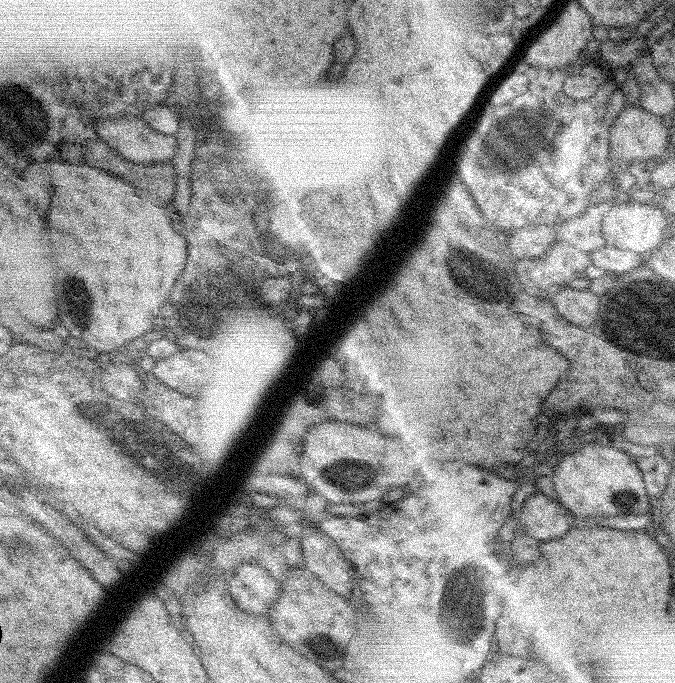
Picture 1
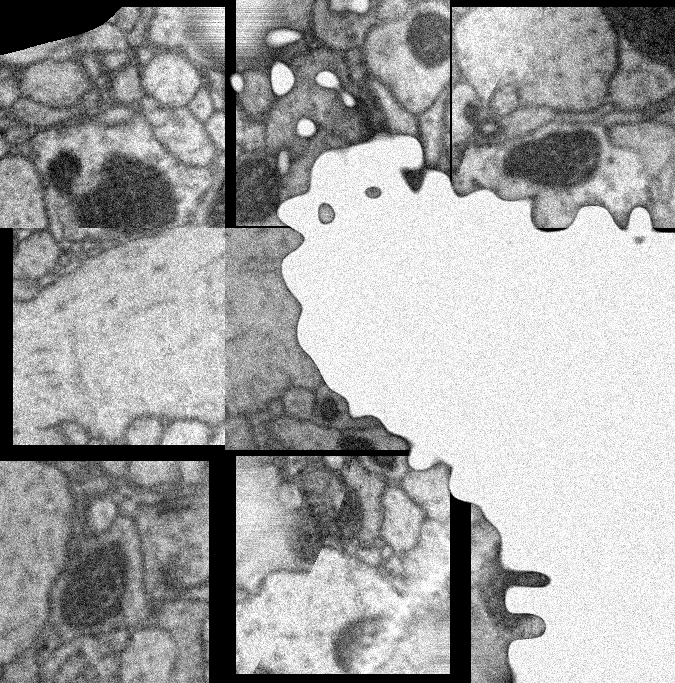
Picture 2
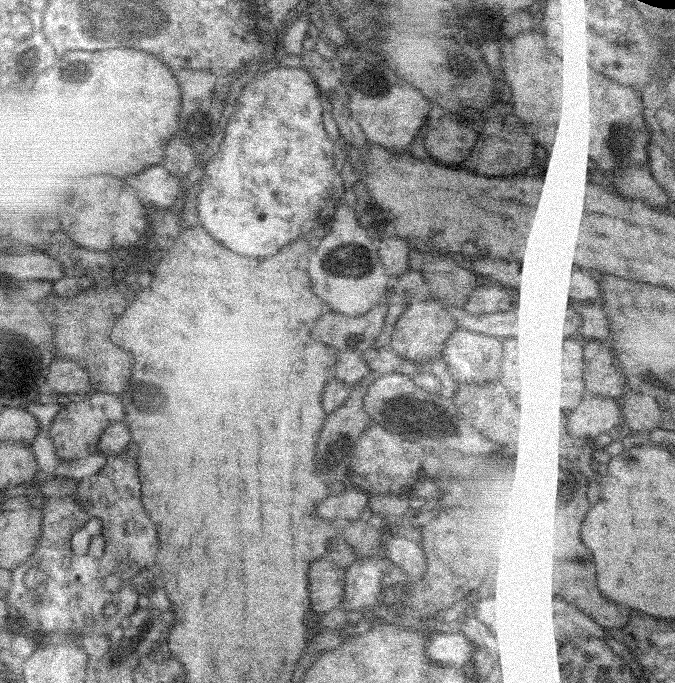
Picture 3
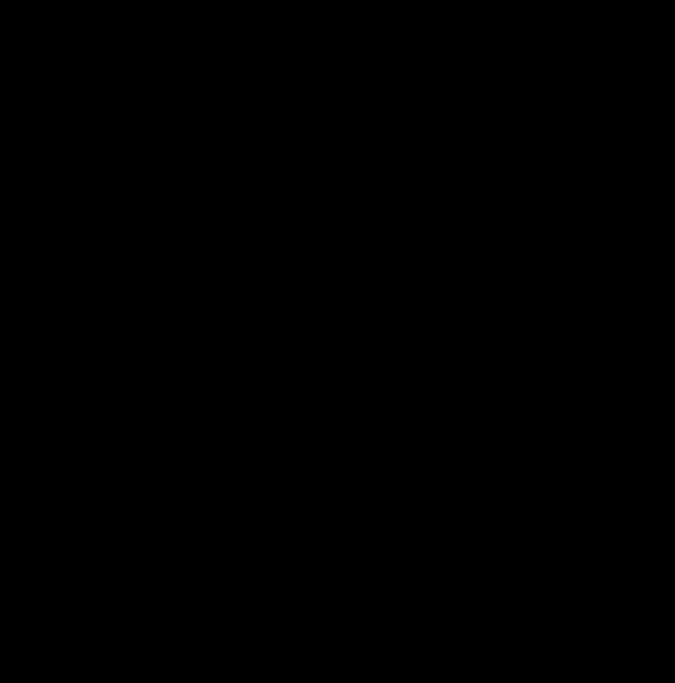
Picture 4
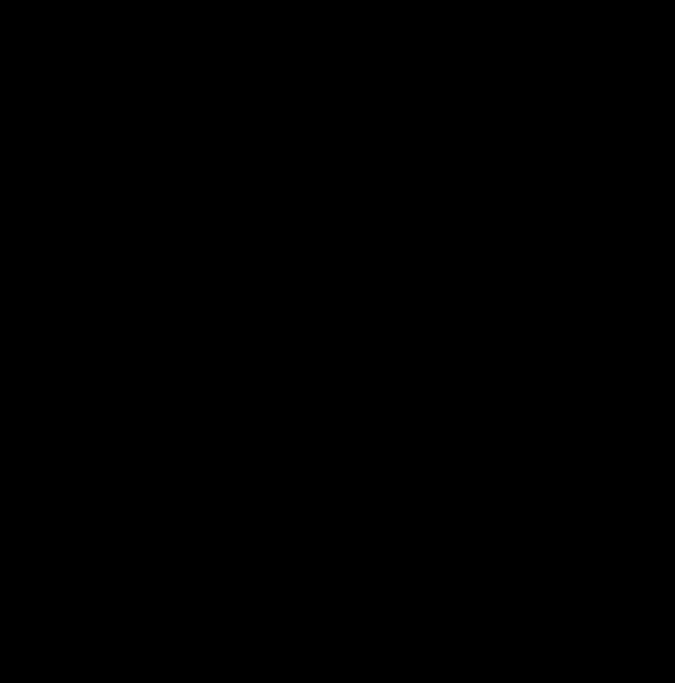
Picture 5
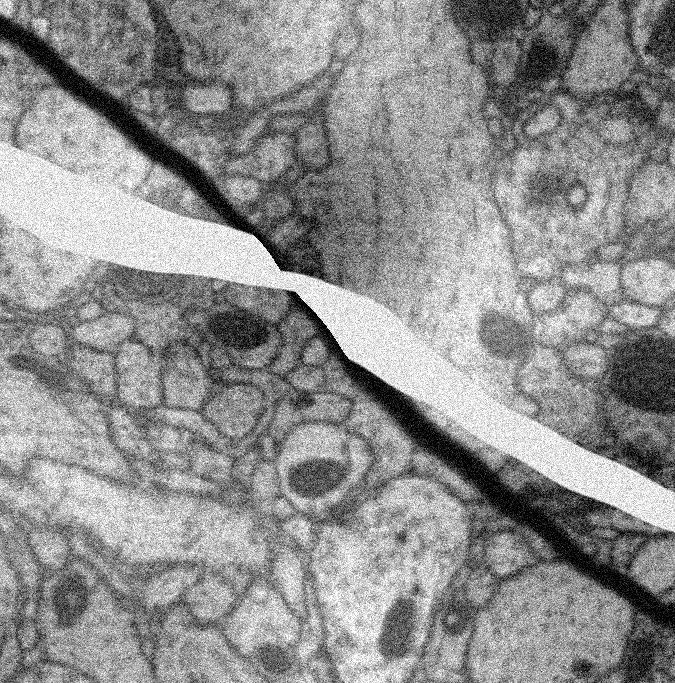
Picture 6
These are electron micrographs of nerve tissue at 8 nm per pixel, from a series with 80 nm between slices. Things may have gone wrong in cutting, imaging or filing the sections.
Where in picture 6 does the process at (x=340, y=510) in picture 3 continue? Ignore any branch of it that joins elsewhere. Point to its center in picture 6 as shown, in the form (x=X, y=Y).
(x=289, y=230)

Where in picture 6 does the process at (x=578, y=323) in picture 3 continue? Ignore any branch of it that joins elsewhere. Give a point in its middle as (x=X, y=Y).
(x=192, y=420)

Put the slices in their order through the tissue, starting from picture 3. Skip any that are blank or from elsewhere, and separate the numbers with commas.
3, 6, 1, 2

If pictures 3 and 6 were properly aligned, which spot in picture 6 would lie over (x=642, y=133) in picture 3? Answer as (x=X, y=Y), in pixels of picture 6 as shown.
(x=48, y=617)

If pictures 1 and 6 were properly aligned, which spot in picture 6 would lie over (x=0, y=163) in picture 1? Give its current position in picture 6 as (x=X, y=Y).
(x=9, y=90)

